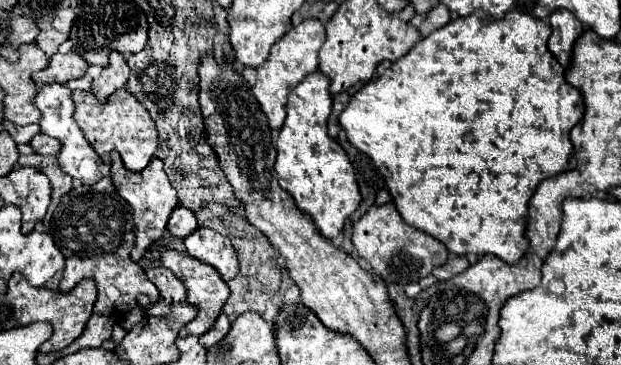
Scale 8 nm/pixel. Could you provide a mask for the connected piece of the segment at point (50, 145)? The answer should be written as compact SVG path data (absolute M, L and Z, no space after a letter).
M45 133L35 135L33 141L31 141L31 145L33 145L35 153L39 153L39 155L53 155L53 157L55 157L55 155L61 151L59 141L53 139L53 137L47 137Z

